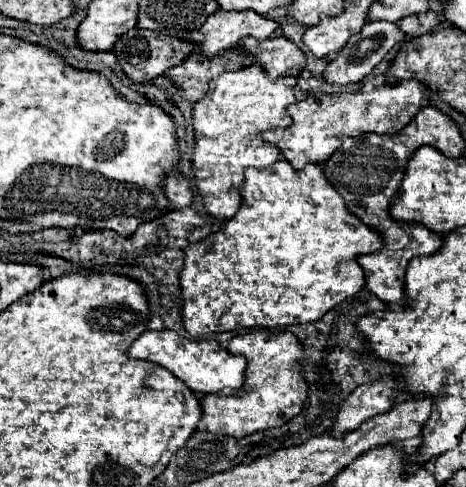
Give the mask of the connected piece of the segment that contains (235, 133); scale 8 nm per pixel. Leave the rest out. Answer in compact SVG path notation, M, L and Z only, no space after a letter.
M253 64L253 66L243 68L243 70L237 70L237 72L223 72L223 74L219 74L217 78L213 78L213 80L211 80L211 84L209 84L209 90L207 90L205 98L203 98L203 100L199 100L199 102L195 104L195 108L193 108L195 150L193 150L193 158L191 158L191 160L193 160L193 168L195 168L195 186L197 186L197 190L201 192L203 202L205 202L205 208L207 208L207 212L209 212L209 214L213 214L215 218L233 218L233 216L235 216L235 212L237 212L237 208L239 208L239 204L243 202L243 198L239 196L239 188L241 188L241 184L243 184L245 168L257 168L257 170L263 170L263 168L267 168L269 164L273 164L273 162L277 162L277 160L281 160L281 158L283 158L283 156L279 156L279 148L273 148L273 144L269 144L269 142L265 142L265 140L263 140L263 132L273 130L273 128L285 128L285 126L291 126L291 116L287 114L287 106L289 106L289 104L295 104L295 102L297 102L297 90L295 90L293 86L285 84L285 78L271 80L271 78L263 72L263 66L259 66L259 64Z

